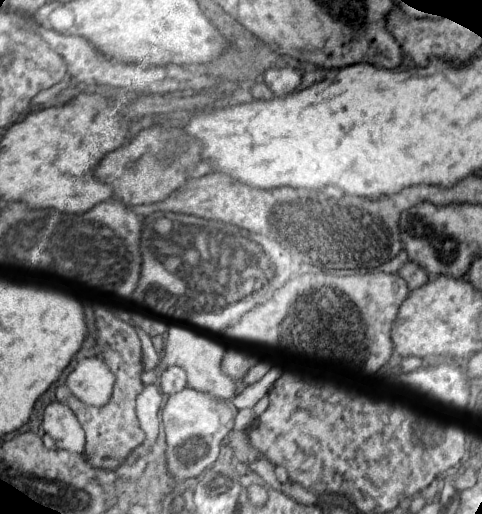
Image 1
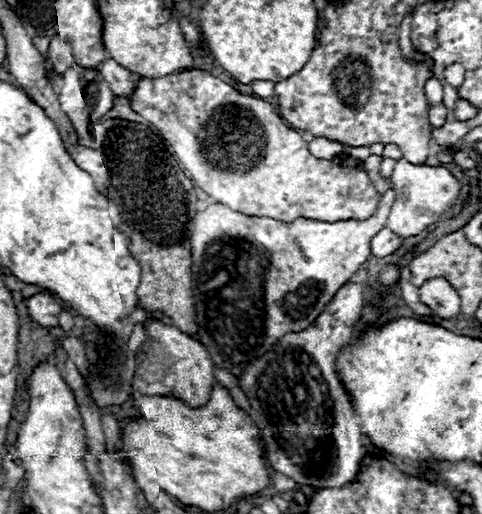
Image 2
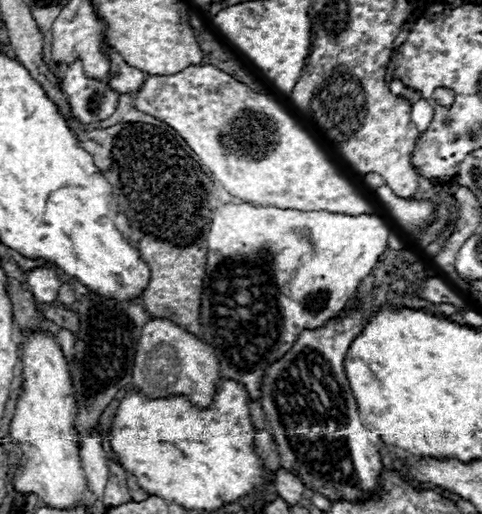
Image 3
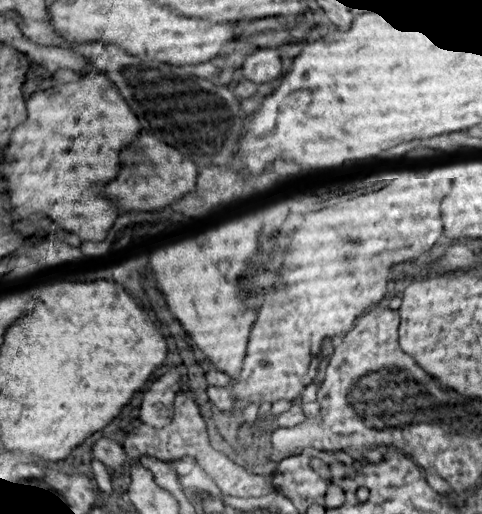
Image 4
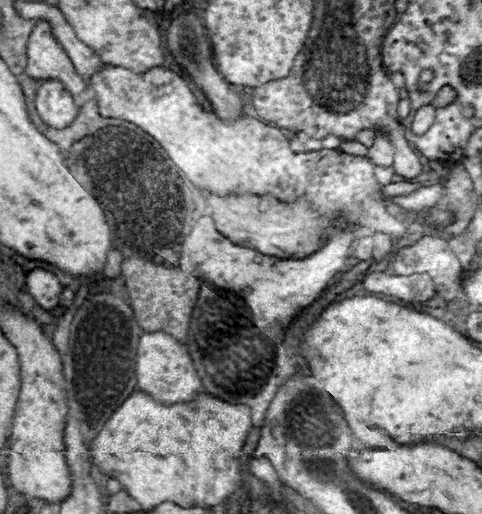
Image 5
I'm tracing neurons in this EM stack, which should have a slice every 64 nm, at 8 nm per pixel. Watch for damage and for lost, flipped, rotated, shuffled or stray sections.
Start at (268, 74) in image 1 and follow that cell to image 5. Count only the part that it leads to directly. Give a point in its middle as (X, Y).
(44, 287)

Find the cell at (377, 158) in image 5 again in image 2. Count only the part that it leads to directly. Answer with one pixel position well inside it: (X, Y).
(423, 193)

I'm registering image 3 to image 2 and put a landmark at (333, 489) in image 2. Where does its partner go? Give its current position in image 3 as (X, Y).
(345, 493)

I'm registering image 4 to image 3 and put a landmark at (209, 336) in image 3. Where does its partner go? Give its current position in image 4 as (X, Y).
(160, 222)

